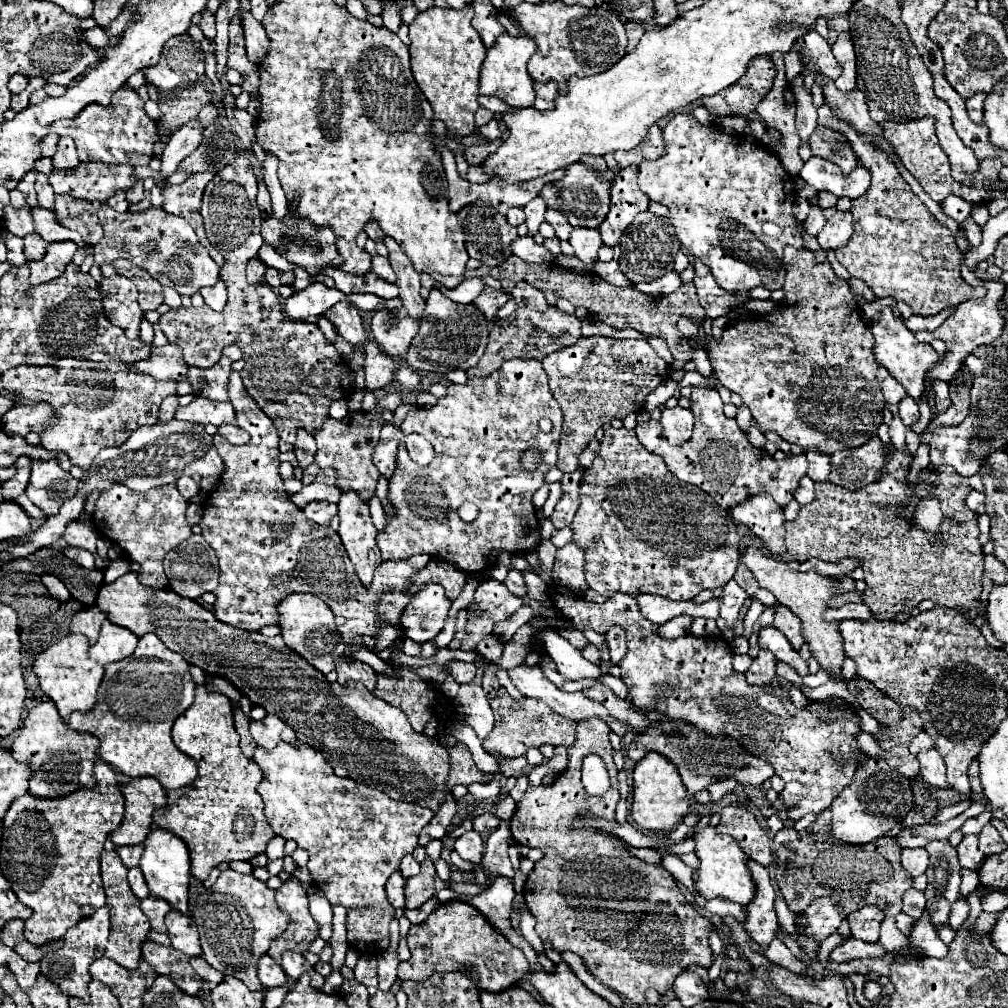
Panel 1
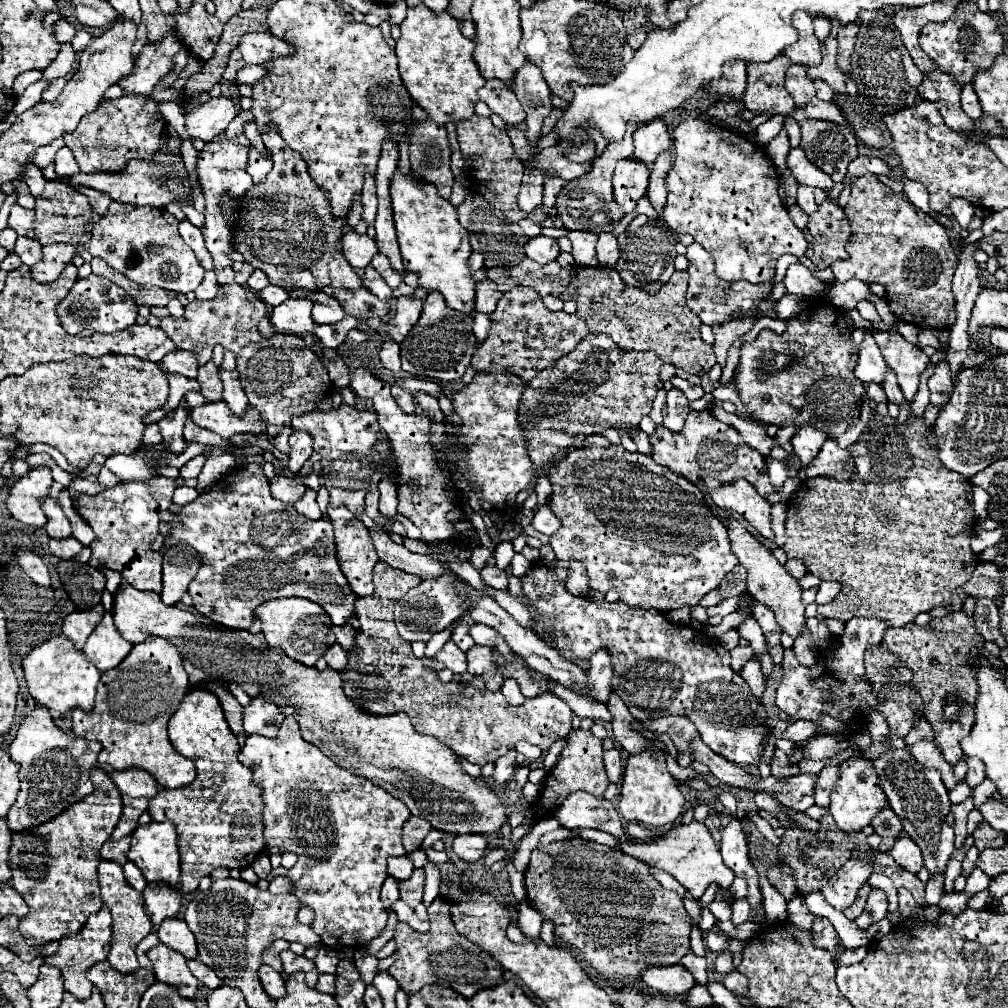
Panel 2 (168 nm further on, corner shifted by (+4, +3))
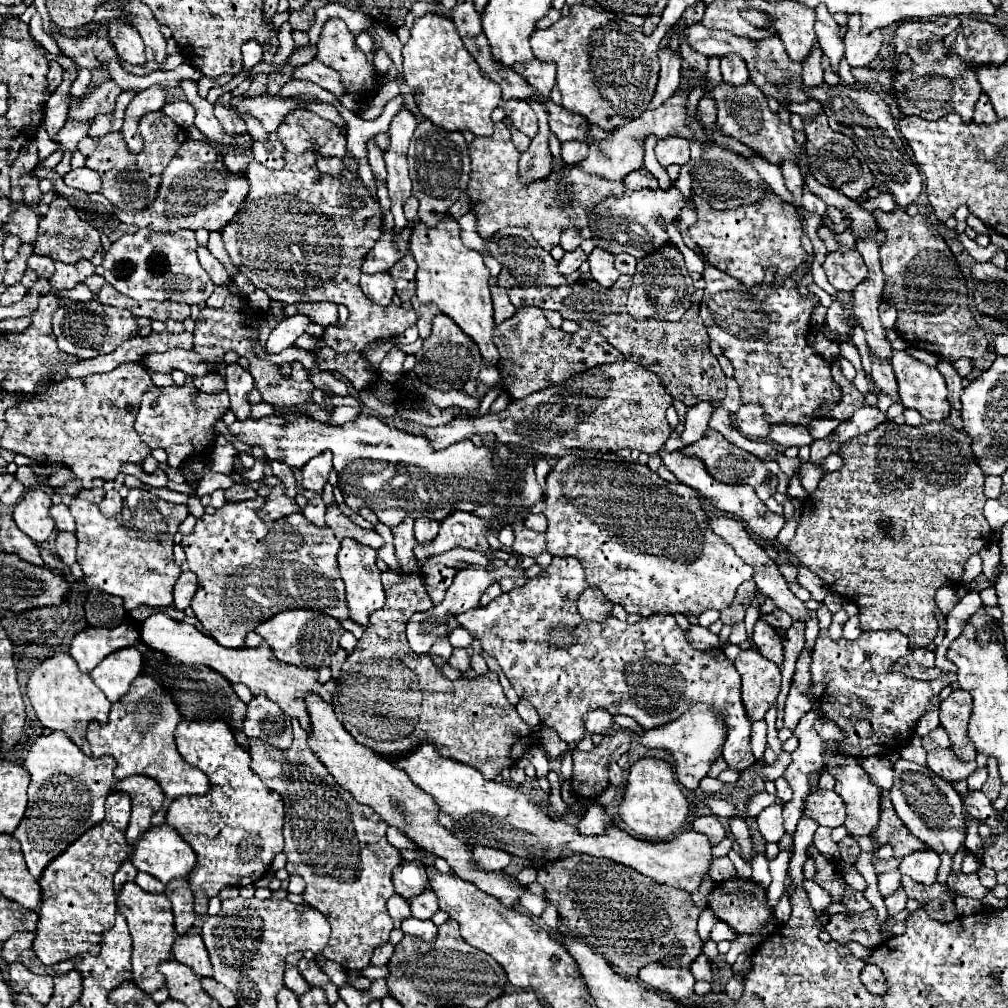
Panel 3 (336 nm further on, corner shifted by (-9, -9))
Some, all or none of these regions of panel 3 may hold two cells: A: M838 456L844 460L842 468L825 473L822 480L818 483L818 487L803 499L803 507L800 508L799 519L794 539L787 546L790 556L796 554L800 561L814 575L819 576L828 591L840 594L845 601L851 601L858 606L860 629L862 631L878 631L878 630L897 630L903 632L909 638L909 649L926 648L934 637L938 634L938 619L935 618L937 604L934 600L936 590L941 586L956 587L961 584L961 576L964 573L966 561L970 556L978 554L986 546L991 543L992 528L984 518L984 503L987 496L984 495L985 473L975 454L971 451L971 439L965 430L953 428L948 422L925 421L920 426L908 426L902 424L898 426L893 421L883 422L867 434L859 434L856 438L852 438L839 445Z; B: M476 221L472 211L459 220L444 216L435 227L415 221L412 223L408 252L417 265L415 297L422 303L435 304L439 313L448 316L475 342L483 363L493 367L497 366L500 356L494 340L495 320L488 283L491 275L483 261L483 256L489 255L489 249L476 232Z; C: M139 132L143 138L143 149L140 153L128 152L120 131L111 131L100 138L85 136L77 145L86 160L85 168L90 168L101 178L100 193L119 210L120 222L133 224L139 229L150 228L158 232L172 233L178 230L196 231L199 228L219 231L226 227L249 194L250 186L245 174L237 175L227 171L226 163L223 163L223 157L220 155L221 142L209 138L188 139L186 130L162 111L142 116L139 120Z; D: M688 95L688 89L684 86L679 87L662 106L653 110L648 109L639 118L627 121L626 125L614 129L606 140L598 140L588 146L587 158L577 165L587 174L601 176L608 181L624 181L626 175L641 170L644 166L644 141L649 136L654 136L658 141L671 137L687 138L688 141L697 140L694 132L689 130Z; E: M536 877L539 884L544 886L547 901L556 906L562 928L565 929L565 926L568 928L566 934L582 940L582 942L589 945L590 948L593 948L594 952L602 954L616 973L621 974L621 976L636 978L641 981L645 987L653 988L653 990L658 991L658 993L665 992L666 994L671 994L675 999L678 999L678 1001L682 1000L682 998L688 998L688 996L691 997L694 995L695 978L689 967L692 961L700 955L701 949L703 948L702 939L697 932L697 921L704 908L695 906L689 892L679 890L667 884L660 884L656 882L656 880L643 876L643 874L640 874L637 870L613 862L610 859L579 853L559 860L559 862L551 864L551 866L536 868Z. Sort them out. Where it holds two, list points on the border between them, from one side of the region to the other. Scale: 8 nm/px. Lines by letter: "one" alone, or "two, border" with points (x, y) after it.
A: one
B: two, border (457, 220), (461, 241), (482, 256)
C: two, border (187, 138), (179, 146), (161, 173), (161, 182), (153, 202), (139, 211), (119, 211)
D: one
E: two, border (688, 967), (665, 965), (654, 961), (646, 963), (637, 972), (636, 977)

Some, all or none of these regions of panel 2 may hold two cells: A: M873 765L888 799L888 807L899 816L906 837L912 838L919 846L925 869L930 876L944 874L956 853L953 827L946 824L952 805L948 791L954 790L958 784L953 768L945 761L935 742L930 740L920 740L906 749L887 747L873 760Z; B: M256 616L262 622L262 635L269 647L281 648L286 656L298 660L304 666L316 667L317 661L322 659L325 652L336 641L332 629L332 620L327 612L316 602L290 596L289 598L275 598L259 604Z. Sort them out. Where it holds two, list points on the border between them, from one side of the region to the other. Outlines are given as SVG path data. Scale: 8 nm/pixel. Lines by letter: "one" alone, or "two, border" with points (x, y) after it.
A: two, border (907, 748), (919, 763), (939, 772), (947, 791)
B: one

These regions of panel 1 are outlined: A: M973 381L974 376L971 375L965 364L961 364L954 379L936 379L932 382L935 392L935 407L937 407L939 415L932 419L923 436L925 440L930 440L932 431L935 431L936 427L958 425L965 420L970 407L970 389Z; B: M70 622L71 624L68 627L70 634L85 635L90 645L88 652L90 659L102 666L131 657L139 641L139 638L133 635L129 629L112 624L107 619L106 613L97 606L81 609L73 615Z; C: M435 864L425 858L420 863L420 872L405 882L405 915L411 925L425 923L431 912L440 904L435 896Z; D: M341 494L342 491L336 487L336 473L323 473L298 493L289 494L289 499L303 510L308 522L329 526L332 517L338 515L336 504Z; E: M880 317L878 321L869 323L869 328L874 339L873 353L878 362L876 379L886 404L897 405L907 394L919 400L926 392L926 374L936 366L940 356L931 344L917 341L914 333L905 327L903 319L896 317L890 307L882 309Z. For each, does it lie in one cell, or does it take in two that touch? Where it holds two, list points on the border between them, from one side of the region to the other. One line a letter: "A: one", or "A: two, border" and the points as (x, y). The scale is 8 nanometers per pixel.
A: two, border (949, 380), (949, 405), (943, 412), (939, 413)
B: two, border (106, 618), (101, 623), (95, 642), (90, 646)
C: two, border (434, 896), (431, 896), (417, 908), (405, 908)
D: two, border (335, 504), (327, 500), (311, 500), (301, 509)
E: two, border (878, 364), (880, 363), (884, 366), (908, 393)

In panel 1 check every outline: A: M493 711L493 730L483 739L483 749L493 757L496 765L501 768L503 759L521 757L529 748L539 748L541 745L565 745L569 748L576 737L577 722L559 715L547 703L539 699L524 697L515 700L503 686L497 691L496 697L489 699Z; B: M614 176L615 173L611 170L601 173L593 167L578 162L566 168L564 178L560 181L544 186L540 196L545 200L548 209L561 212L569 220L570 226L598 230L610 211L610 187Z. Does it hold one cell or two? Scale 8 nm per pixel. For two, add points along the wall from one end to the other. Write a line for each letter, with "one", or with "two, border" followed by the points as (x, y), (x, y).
A: one
B: one

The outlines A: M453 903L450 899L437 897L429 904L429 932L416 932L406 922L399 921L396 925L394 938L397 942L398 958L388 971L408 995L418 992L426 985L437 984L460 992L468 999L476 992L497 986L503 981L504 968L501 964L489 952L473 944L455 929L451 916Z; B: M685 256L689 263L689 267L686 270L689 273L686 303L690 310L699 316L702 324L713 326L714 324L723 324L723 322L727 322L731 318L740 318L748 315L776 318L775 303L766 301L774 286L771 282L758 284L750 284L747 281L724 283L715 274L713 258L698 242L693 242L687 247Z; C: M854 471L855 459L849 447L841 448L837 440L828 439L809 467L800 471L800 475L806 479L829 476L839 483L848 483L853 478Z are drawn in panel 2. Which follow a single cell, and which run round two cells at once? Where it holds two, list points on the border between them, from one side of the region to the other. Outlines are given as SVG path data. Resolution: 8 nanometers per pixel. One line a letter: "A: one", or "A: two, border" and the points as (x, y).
A: one
B: one
C: one

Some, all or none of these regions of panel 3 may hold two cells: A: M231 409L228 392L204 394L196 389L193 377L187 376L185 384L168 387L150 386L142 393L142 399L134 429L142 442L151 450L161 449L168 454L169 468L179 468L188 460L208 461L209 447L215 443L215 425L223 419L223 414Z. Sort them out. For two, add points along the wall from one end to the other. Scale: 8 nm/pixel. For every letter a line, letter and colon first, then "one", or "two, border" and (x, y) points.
A: one

